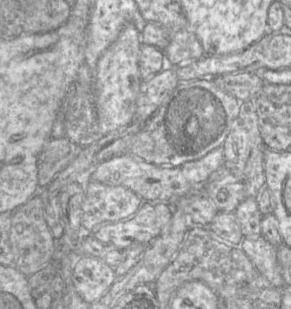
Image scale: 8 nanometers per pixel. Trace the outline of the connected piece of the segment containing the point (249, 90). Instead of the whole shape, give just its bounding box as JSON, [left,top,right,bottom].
[214,72,265,101]

